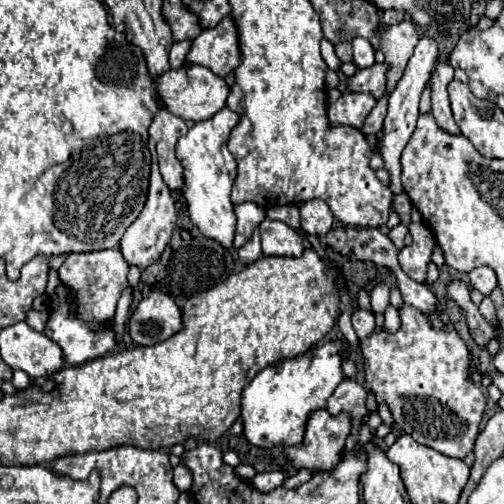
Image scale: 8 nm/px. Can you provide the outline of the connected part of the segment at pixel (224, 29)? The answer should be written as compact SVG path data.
M225 17L215 29L205 29L187 53L193 65L203 65L219 77L227 77L233 69L239 67L239 41L237 29L231 17Z

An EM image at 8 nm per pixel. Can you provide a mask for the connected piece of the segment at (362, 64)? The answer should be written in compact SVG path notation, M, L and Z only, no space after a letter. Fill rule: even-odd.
M351 41L353 45L353 63L359 69L365 69L367 65L375 63L375 51L369 41Z

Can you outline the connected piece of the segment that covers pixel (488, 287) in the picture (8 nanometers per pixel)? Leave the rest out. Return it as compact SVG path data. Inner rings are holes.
M477 267L469 273L471 279L471 287L477 289L481 295L489 295L495 287L497 287L497 275L491 267Z

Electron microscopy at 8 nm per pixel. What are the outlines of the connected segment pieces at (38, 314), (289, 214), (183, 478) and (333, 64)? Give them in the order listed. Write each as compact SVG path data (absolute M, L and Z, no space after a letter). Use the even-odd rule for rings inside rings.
M29 309L27 311L27 323L35 329L35 331L43 331L45 329L45 321L47 321L47 311L43 309L43 311L37 311L37 309Z
M295 204L275 206L266 209L266 217L286 223L294 229L300 229L299 207Z
M177 465L173 469L173 481L175 481L175 485L177 485L177 489L181 493L189 493L189 489L191 489L191 473L189 473L187 467Z
M327 39L321 41L321 55L323 55L323 59L325 59L325 63L327 63L329 69L337 71L341 67L341 61L337 59L337 55L333 51L333 43L331 41L327 41Z

